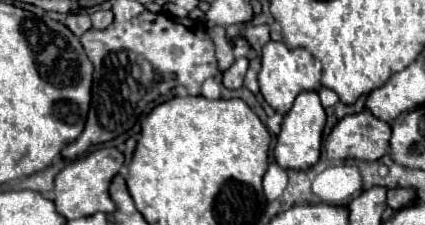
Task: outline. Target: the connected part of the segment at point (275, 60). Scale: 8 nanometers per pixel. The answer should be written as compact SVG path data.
M268 42L262 50L262 68L258 72L258 84L264 100L278 112L286 114L292 108L292 102L302 90L318 92L322 88L320 84L322 66L320 62L306 50L306 48L288 48L284 42Z

